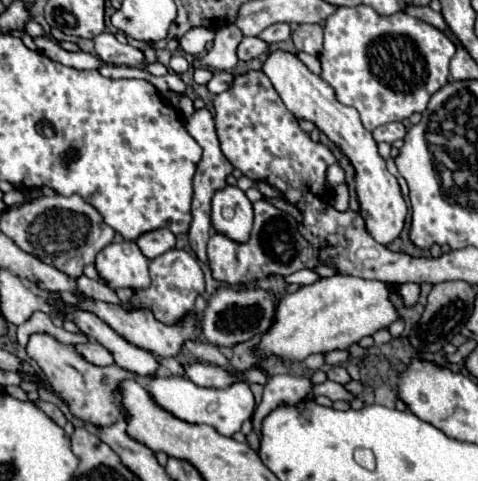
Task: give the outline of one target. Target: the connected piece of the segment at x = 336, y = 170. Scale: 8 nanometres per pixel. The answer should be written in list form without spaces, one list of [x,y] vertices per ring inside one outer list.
[[[339,164],[331,165],[326,172],[326,186],[333,189],[345,180],[345,173]]]

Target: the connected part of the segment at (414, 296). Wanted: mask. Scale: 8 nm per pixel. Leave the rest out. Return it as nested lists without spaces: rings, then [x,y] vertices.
[[[402,283],[400,285],[400,295],[404,299],[404,303],[410,307],[418,301],[418,295],[420,295],[420,287],[416,283]]]

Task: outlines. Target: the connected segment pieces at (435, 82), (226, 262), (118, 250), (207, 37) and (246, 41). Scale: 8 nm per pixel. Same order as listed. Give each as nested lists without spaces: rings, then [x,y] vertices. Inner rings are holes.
[[[368,5],[340,7],[324,25],[324,49],[318,55],[322,63],[320,79],[334,89],[336,99],[342,105],[358,109],[364,127],[374,131],[384,123],[402,121],[416,111],[422,113],[430,97],[448,83],[448,61],[452,59],[452,53],[456,53],[456,45],[444,31],[416,17],[408,17],[404,11],[384,17]]]
[[[260,199],[254,203],[254,229],[250,235],[250,241],[244,245],[236,245],[234,241],[228,241],[224,235],[214,233],[208,241],[208,265],[212,271],[212,277],[226,285],[250,285],[258,279],[268,277],[286,277],[300,269],[314,269],[320,265],[318,251],[310,245],[308,239],[298,231],[298,221],[274,207],[270,201]]]
[[[134,241],[110,243],[96,257],[96,269],[102,279],[108,281],[110,289],[132,287],[144,289],[150,285],[148,273],[150,259],[138,249]]]
[[[194,27],[190,29],[182,39],[180,39],[180,49],[184,53],[190,55],[200,55],[206,51],[206,43],[214,39],[214,31],[212,29],[204,29],[204,27]]]
[[[244,37],[238,47],[238,59],[250,61],[262,53],[268,53],[268,49],[270,49],[270,43],[262,41],[260,37]]]

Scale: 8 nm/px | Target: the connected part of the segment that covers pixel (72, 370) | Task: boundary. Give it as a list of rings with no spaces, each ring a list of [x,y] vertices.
[[[36,333],[30,337],[28,347],[26,347],[28,355],[40,365],[48,385],[52,387],[52,391],[56,391],[56,395],[68,405],[70,413],[84,421],[90,423],[94,427],[108,427],[114,425],[122,415],[120,415],[120,393],[118,393],[118,385],[124,377],[128,377],[130,373],[110,365],[110,367],[96,367],[88,361],[84,361],[84,357],[80,357],[74,351],[74,345],[62,345],[58,343],[54,337],[46,335],[46,333]]]

